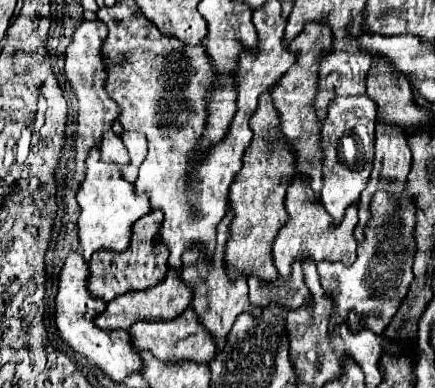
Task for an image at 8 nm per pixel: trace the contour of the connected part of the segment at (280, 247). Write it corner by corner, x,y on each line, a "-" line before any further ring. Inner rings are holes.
297,174
295,180
287,188
285,206
287,206
287,212
289,212
289,222
287,222
287,226
281,228
279,236
273,242
273,258
275,258
275,266
279,270
279,276
289,278
291,264
295,260
303,262
305,258
313,258
315,262
323,262
323,260
343,262
343,264
353,262
355,248
357,248
357,240
353,236
353,230
359,222
357,204
351,204
345,210
343,220
333,226
333,218
327,214
327,210
315,198
315,192
309,188
305,174

